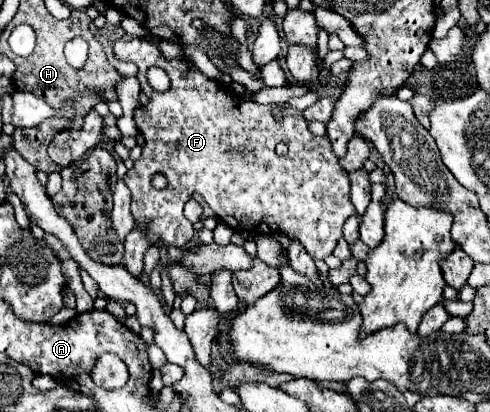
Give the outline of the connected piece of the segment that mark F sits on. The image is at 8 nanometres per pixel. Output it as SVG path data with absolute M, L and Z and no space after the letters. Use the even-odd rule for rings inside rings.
M134 38L130 42L116 40L114 56L122 62L134 62L138 66L136 78L140 80L142 92L150 98L146 106L134 110L134 120L140 134L144 136L144 146L142 146L142 156L134 162L134 166L124 176L124 182L132 194L130 210L134 216L134 224L140 226L140 230L144 230L150 246L156 246L156 248L188 246L194 234L194 228L184 218L182 208L194 194L200 194L214 210L214 214L222 222L226 222L232 230L248 232L248 234L278 232L278 234L294 236L302 242L302 246L308 250L308 254L314 260L324 260L328 254L332 254L336 242L342 238L342 226L346 218L356 212L350 200L348 172L340 170L340 162L332 152L330 140L326 136L312 134L304 122L304 116L294 106L290 104L262 106L254 100L246 100L230 92L232 88L224 86L222 82L206 78L192 60L188 62L184 56L174 60L164 58L160 48L144 38ZM150 66L160 66L168 72L172 80L168 92L154 92L148 86L146 70ZM272 108L278 108L282 112L282 120L274 116ZM278 142L284 142L288 146L286 156L276 154ZM156 174L162 174L168 180L166 188L156 190L152 186L152 178Z

